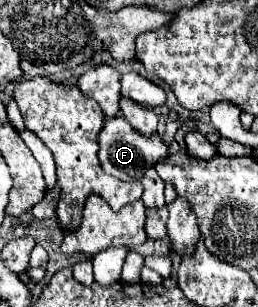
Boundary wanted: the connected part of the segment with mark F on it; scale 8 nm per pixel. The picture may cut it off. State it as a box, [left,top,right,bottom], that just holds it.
[99,117,169,181]

